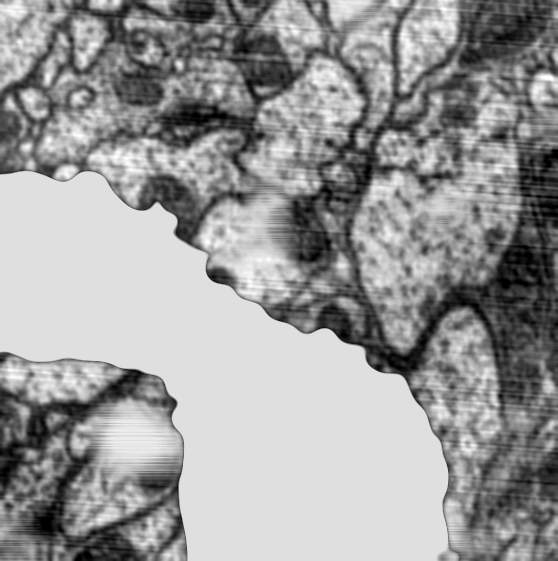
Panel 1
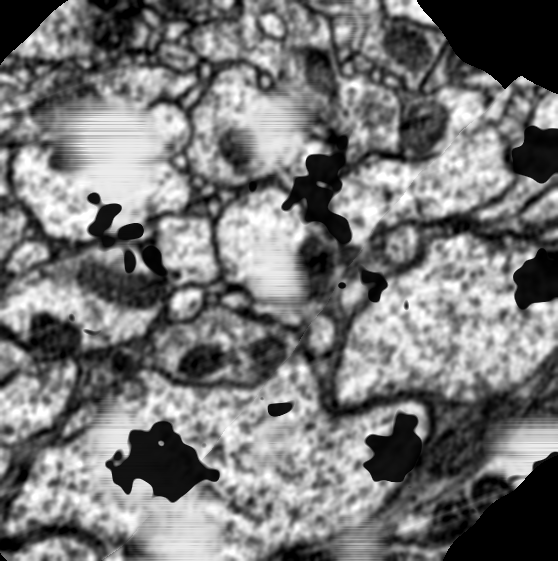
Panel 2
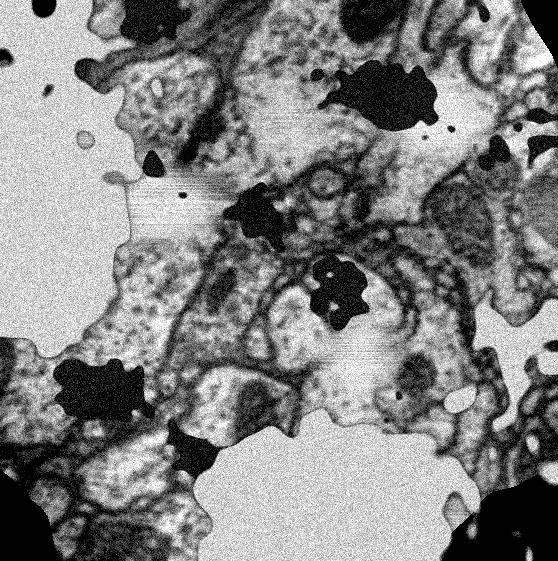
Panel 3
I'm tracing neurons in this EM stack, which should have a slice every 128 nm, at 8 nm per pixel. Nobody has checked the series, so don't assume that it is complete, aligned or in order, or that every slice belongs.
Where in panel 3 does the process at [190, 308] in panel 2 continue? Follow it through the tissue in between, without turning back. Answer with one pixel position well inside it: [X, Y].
[257, 346]

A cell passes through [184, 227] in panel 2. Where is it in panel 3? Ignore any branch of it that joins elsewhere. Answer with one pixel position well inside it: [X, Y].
[300, 337]

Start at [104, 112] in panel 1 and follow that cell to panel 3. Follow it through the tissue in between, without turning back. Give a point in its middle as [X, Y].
[461, 225]

